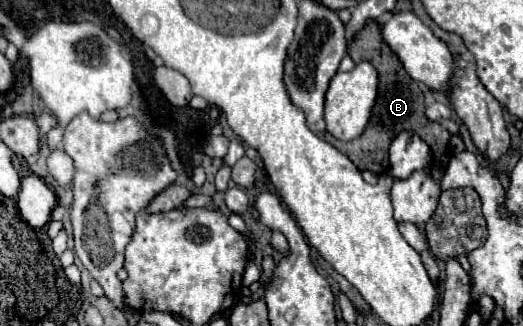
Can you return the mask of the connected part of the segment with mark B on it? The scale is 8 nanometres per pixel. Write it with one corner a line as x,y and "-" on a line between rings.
368,20
368,24
356,34
356,40
352,40
350,44
350,56
354,62
370,62
372,66
376,66
378,74
380,74
380,88
378,88
378,100
372,112
372,118
368,122
368,128
364,130
364,134
360,138
354,138
350,142
336,142
334,136
324,134
324,138
334,146
340,148
340,152
344,152
360,170
370,170
374,174
384,174
388,168
388,146
394,140
394,136
400,130
412,130
414,134
418,134
430,148
432,148
432,164
434,164
434,178
440,180
442,176
442,168
448,164
448,160
452,158
452,150
448,144
450,132
444,130
440,124
428,120
424,116
424,92
418,88
418,84
408,76
408,72
404,70
404,66
400,64
398,56
392,52
392,48
388,48
388,44
382,38
382,24
376,20

